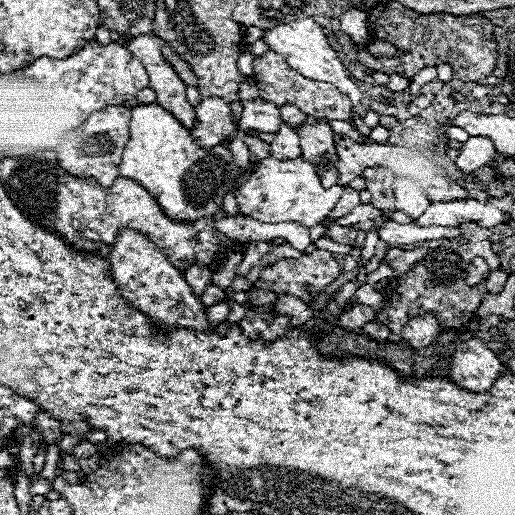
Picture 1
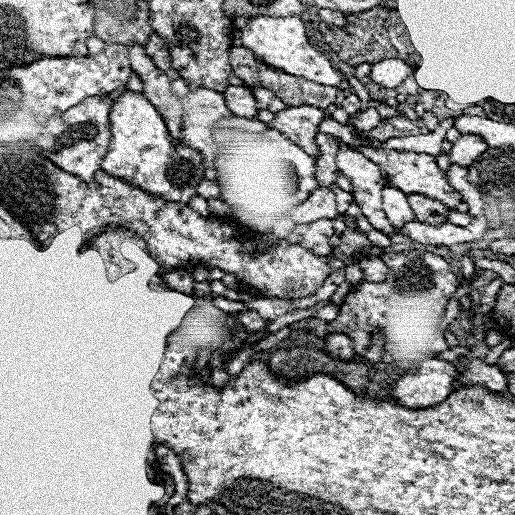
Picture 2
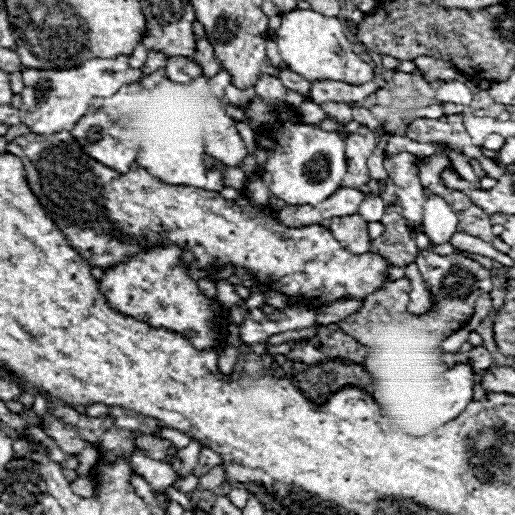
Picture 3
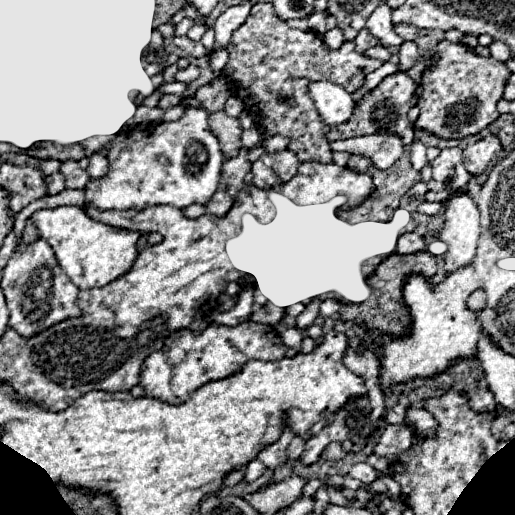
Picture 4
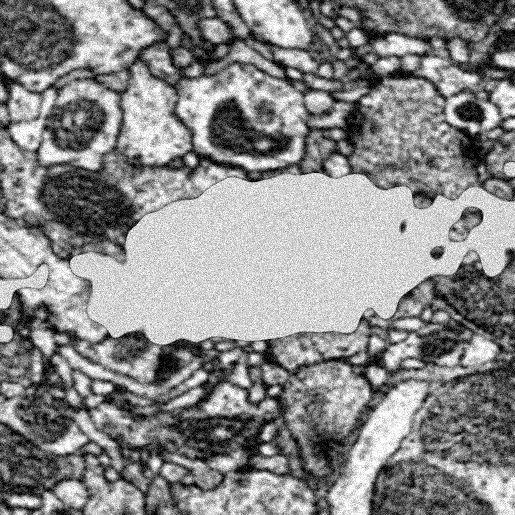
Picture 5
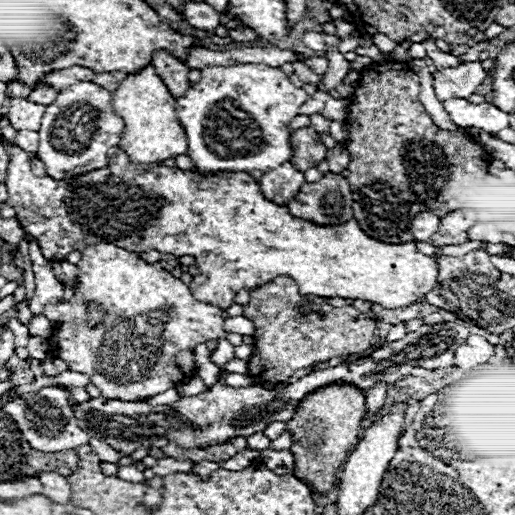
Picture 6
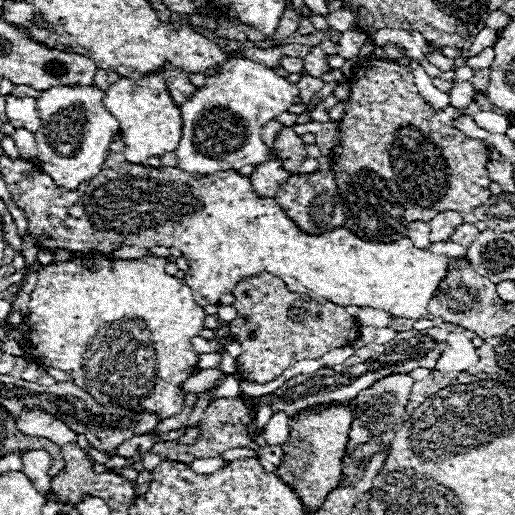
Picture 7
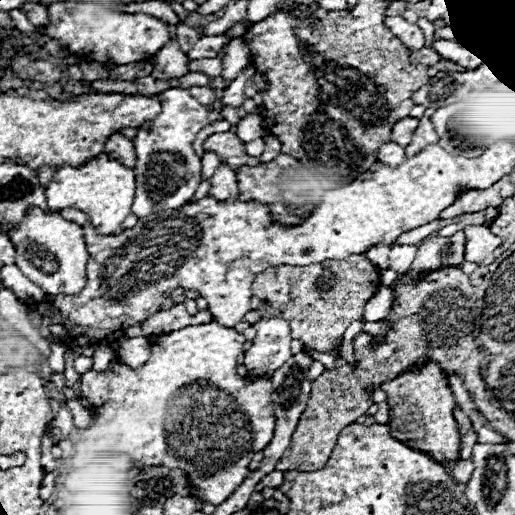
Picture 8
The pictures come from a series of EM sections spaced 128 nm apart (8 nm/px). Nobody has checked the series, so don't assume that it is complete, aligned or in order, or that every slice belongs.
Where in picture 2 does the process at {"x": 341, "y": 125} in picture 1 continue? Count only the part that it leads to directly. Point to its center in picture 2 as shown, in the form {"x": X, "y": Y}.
{"x": 431, "y": 144}

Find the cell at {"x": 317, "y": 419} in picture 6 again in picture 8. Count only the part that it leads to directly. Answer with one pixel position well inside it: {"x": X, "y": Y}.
{"x": 421, "y": 401}

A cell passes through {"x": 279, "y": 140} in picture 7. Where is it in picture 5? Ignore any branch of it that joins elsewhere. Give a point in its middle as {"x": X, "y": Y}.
{"x": 318, "y": 148}

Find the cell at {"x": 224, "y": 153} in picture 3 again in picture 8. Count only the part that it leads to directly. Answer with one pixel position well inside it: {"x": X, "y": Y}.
{"x": 218, "y": 248}

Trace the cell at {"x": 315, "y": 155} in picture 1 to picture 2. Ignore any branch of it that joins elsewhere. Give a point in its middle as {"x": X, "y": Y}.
{"x": 299, "y": 124}

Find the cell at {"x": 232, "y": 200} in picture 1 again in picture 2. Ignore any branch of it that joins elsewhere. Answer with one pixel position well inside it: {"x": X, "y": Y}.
{"x": 203, "y": 108}

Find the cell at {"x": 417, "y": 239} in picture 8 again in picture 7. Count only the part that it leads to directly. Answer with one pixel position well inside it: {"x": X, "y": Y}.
{"x": 369, "y": 317}

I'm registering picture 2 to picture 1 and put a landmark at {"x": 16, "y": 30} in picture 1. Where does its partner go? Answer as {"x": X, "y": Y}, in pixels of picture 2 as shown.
{"x": 4, "y": 19}

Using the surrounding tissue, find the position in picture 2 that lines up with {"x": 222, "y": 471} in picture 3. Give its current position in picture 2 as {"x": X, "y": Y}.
{"x": 195, "y": 475}

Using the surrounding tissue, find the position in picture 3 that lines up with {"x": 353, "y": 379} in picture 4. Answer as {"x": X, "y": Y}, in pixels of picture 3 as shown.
{"x": 242, "y": 426}

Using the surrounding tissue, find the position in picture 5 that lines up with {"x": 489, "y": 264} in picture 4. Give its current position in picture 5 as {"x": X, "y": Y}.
{"x": 412, "y": 430}

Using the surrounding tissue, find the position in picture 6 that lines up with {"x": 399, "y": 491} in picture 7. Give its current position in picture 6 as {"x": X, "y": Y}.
{"x": 410, "y": 489}

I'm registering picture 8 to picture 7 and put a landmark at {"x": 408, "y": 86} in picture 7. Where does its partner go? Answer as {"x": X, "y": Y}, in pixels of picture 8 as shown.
{"x": 305, "y": 31}

